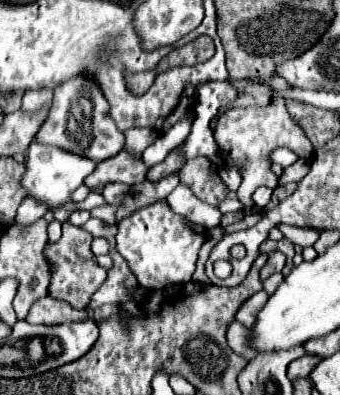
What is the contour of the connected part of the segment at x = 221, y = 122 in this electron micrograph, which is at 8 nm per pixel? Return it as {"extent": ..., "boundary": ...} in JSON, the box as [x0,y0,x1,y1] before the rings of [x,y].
{"extent":[214,98,312,212],"boundary":[[[276,98],[272,100],[268,106],[264,108],[230,108],[224,114],[220,114],[218,122],[216,122],[216,130],[214,130],[216,142],[220,146],[220,154],[224,158],[226,164],[236,164],[242,162],[244,164],[244,176],[242,176],[242,184],[238,188],[238,200],[244,206],[244,212],[252,210],[252,194],[256,188],[260,186],[268,186],[268,188],[276,188],[276,176],[270,170],[270,160],[268,154],[278,148],[278,146],[286,146],[290,148],[294,154],[298,154],[300,158],[310,158],[312,156],[312,144],[306,138],[306,134],[302,132],[302,128],[290,118],[284,100]]]}

